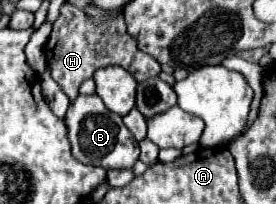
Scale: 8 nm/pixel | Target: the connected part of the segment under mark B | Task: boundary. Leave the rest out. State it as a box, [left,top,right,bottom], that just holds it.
[66,96,140,170]

